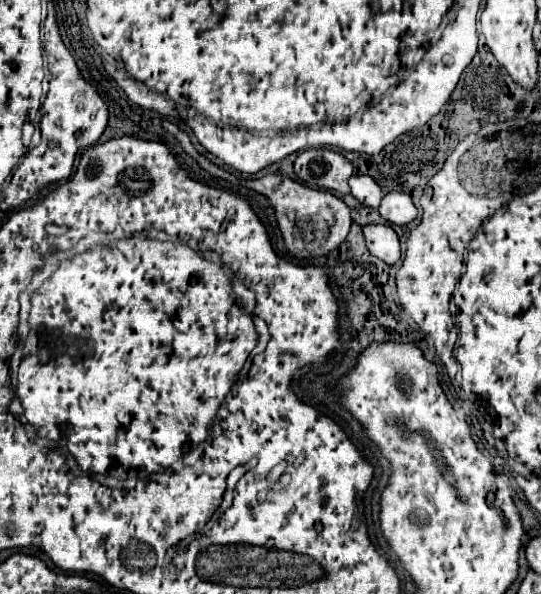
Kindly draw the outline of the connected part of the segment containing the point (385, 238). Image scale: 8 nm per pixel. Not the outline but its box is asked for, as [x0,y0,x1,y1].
[364,225,400,265]

